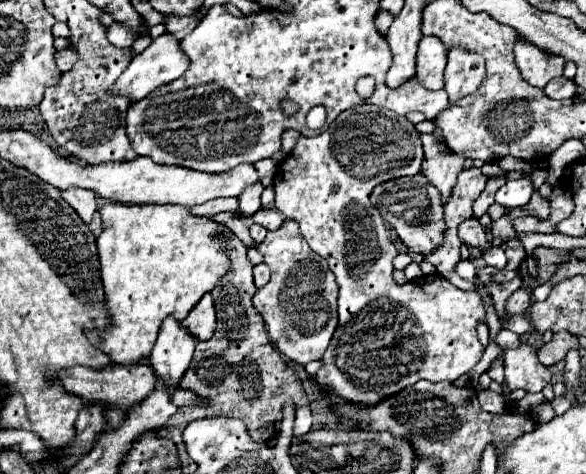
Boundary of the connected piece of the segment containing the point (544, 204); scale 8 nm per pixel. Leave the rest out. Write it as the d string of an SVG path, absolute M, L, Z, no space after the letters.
M534 192L532 196L532 202L526 206L526 210L532 210L540 220L546 220L548 214L550 214L550 208L548 208L548 200L544 200L538 192Z

